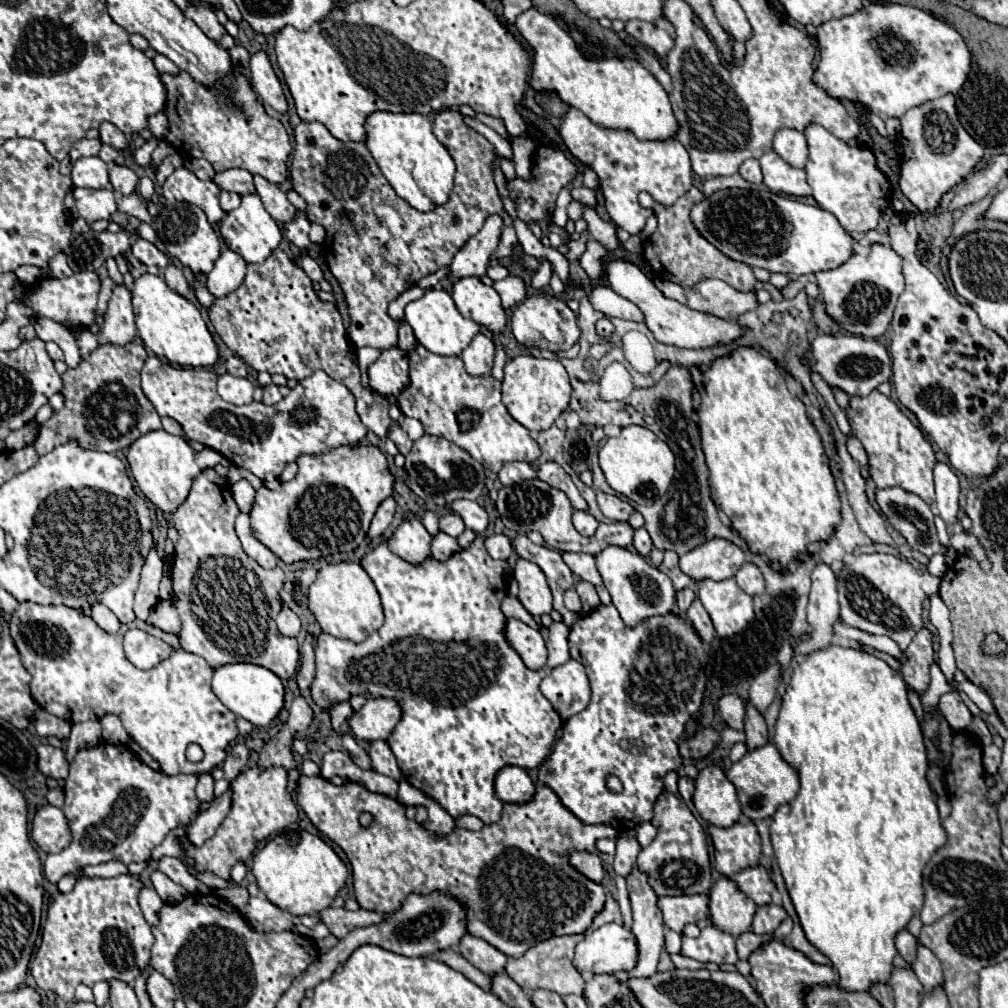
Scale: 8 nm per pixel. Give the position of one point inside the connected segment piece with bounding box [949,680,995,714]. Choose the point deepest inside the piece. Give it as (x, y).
(978, 695)

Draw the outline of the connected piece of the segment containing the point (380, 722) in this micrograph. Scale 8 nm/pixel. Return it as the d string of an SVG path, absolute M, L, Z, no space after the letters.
M371 698L353 714L349 726L359 740L387 740L401 720L401 704L393 698Z

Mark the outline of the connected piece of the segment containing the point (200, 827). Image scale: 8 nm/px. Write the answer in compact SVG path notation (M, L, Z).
M225 792L221 798L215 798L209 806L207 812L199 814L193 824L189 824L187 828L187 838L189 842L199 848L201 844L205 844L217 830L217 826L223 822L223 818L227 816L231 806L231 792Z

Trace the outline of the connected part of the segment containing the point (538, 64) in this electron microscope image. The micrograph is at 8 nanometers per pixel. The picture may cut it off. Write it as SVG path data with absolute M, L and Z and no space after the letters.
M529 8L521 12L515 20L517 30L529 44L533 52L533 64L531 64L531 80L529 84L535 90L547 90L555 92L565 104L581 110L591 122L603 126L603 128L623 128L631 130L639 140L665 140L673 138L677 132L677 120L673 118L671 104L667 98L665 88L661 88L659 80L643 68L635 58L611 58L611 60L587 60L575 46L573 38L553 20L549 14L541 14L537 8Z

